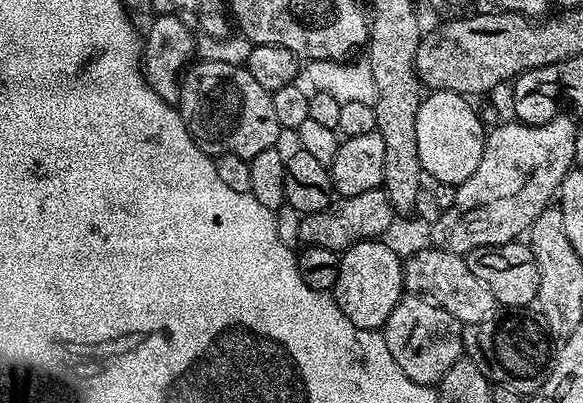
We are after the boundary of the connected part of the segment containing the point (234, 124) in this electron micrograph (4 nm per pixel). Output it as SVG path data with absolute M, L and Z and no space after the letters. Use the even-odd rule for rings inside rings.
M192 61L177 82L177 109L196 142L220 142L224 151L248 160L272 149L281 133L277 111L271 99L272 91L261 88L246 65L199 61Z

